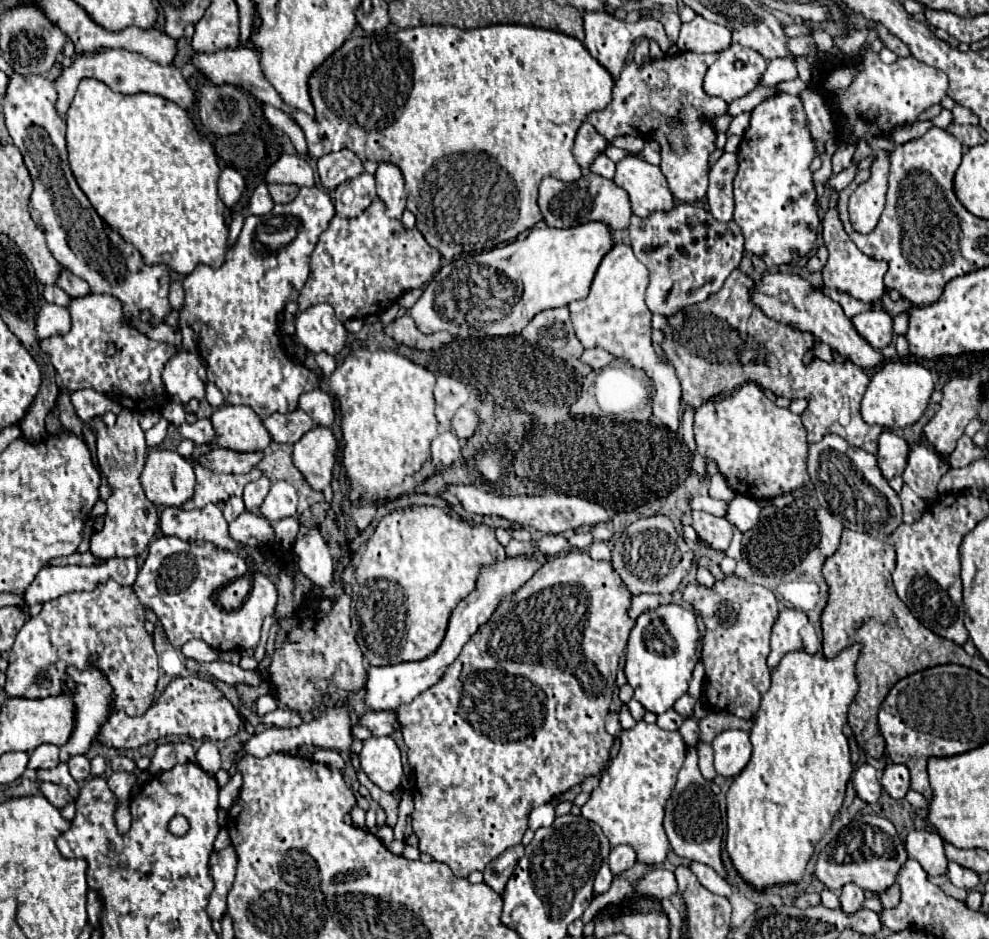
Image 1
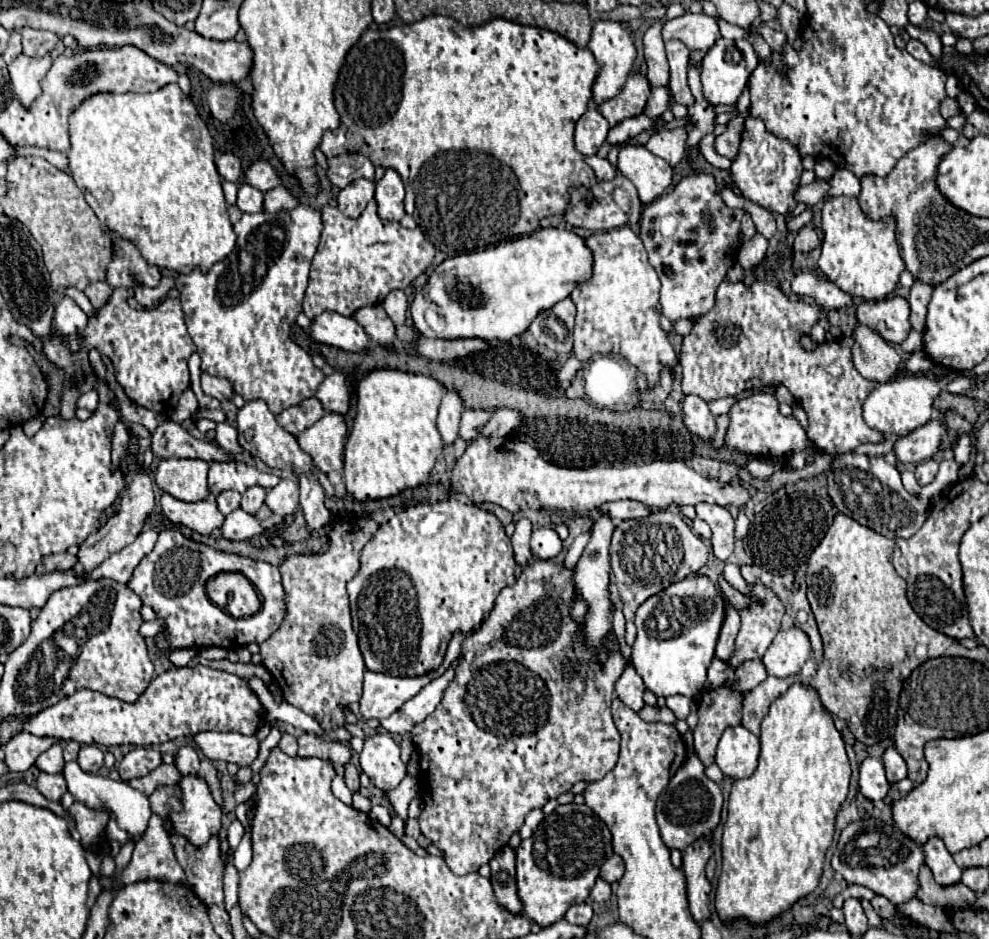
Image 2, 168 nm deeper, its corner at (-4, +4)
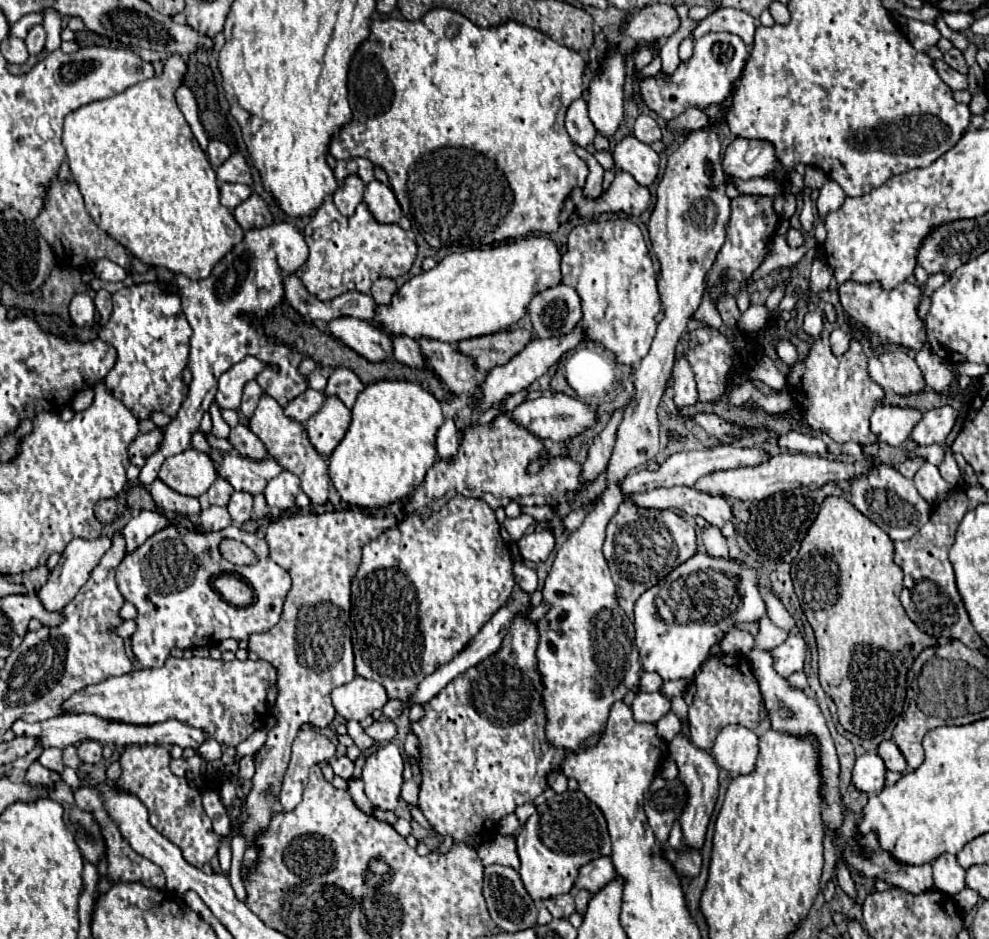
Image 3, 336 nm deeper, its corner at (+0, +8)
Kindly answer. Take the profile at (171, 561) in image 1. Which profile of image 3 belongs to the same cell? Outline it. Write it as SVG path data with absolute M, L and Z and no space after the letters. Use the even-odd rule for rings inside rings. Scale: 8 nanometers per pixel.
M169 525L149 537L133 553L125 555L117 567L117 585L125 601L131 601L137 607L137 631L131 637L133 653L145 667L161 667L173 647L217 647L225 639L243 641L253 633L265 633L275 627L291 589L291 577L273 559L269 559L269 545L265 539L245 533L235 525L217 533L197 533ZM223 539L245 543L257 555L257 563L229 563L219 551ZM219 573L235 573L243 577L255 591L253 605L229 605L211 585L213 577Z

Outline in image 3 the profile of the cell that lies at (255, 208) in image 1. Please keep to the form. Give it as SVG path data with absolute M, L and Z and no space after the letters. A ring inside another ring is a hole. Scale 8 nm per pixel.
M221 183L219 191L221 191L221 203L231 211L237 205L241 205L245 199L249 199L249 195L253 193L251 187L241 185L241 183Z

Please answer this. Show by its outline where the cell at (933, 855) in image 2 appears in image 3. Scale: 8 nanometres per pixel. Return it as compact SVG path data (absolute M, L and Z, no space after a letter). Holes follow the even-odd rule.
M943 853L933 863L933 889L955 895L965 887L965 869L957 863L955 855Z

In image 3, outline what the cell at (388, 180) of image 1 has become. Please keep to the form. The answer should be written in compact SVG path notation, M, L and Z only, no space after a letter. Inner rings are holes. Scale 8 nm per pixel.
M373 179L365 187L365 203L379 223L399 223L401 207L389 185Z

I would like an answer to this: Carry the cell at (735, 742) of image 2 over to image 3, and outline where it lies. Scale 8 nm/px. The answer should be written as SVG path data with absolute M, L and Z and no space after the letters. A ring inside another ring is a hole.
M727 725L715 739L711 755L719 767L731 775L747 775L755 769L757 735L743 725Z

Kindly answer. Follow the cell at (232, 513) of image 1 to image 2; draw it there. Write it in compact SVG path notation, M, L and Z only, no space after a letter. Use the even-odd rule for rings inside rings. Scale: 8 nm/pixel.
M225 491L225 493L219 493L215 497L215 503L217 503L217 509L223 513L223 515L229 515L231 511L235 511L241 503L241 495L239 491Z

